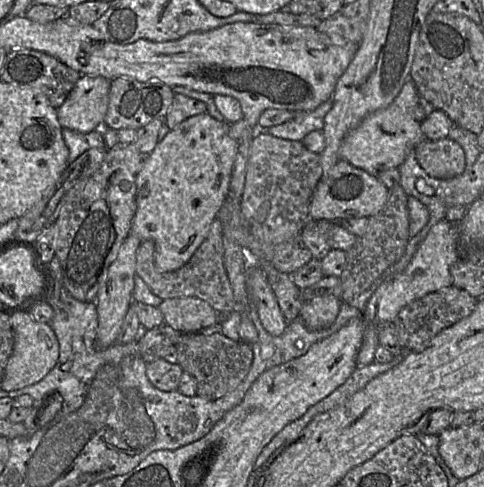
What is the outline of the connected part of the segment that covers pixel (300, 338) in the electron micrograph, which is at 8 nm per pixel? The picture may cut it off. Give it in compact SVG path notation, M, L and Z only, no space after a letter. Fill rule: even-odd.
M253 301L253 307L250 307L249 317L255 324L257 331L258 331L258 340L254 343L251 343L251 347L253 352L259 351L260 359L261 359L261 366L262 372L265 372L269 368L274 366L286 363L294 358L300 357L304 355L309 348L316 342L325 339L326 337L332 335L333 333L337 332L340 328L346 325L350 319L359 317L362 315L362 311L356 307L350 306L348 303L343 303L340 309L340 312L337 316L335 323L323 330L310 330L302 320L300 316L298 316L294 321L292 321L285 331L280 334L279 336L272 336L270 335L262 326L257 310L256 305Z

